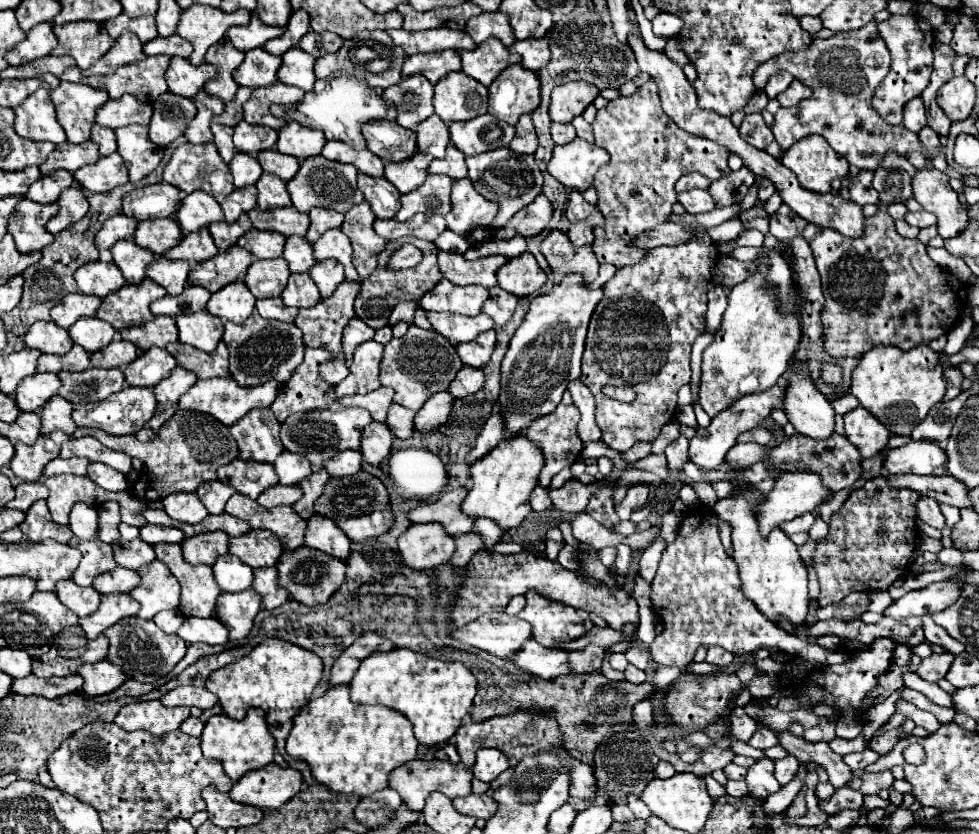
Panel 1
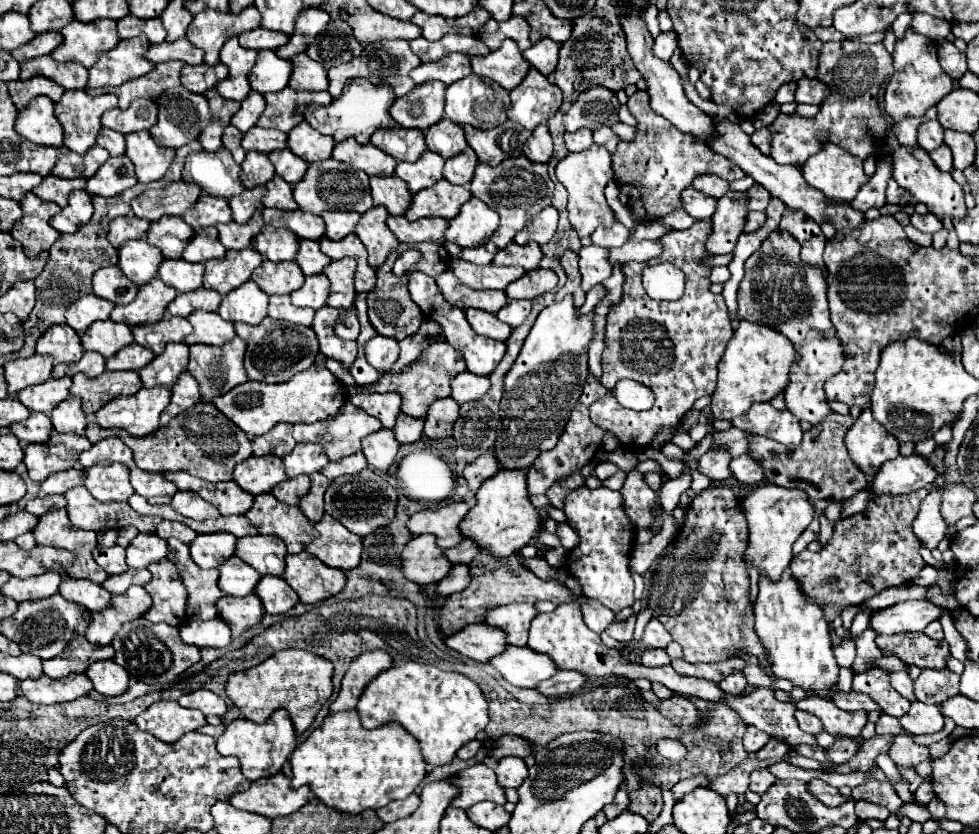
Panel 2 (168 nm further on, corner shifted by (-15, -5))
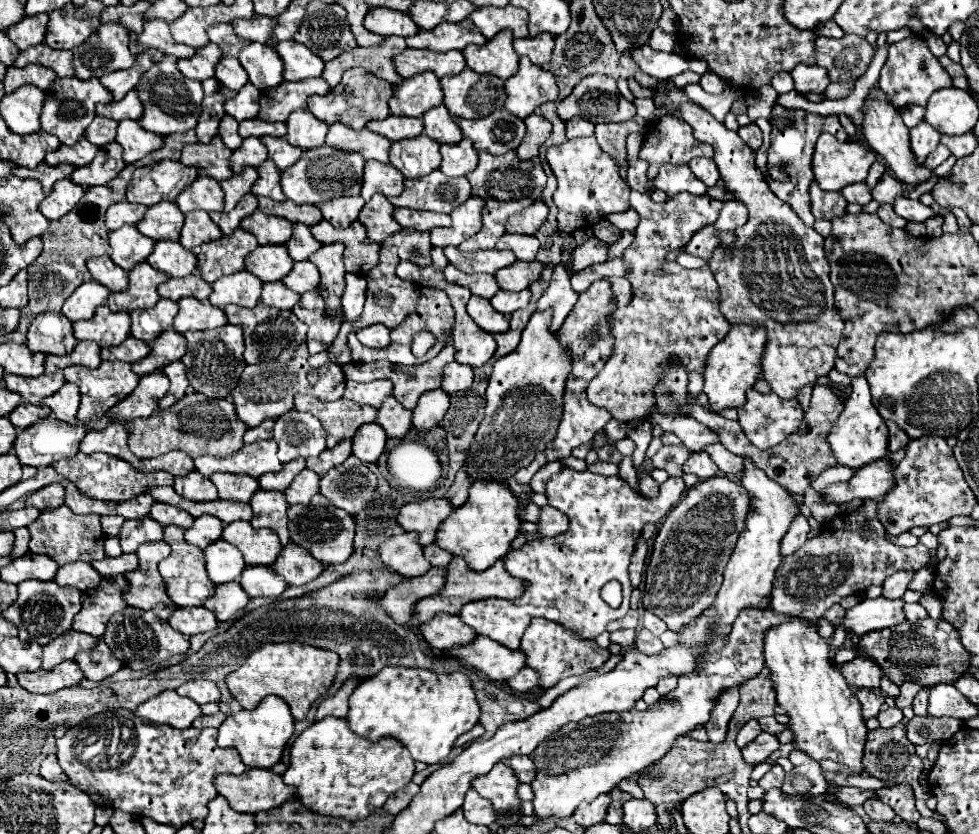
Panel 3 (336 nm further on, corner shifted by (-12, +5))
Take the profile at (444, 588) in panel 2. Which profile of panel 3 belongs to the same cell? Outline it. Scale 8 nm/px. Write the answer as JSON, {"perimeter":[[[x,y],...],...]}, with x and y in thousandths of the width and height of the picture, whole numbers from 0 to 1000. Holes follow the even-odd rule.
{"perimeter":[[[441,680],[437,687],[423,694],[415,694],[407,704],[398,706],[390,718],[390,728],[400,737],[407,749],[417,749],[421,725],[437,713],[445,713],[447,709],[451,709],[454,699],[456,680]]]}

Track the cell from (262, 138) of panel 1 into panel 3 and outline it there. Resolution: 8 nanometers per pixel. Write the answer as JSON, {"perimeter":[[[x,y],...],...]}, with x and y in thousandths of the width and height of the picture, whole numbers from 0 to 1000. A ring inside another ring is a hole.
{"perimeter":[[[251,143],[245,147],[243,159],[247,167],[251,164],[270,164],[270,162],[278,162],[278,164],[290,164],[292,159],[292,150],[290,147],[278,147],[278,145],[268,145],[268,143]]]}

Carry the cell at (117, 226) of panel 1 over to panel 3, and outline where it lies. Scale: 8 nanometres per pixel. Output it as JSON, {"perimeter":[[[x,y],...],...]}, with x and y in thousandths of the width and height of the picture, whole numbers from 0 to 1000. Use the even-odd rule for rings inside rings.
{"perimeter":[[[131,241],[118,243],[118,246],[112,246],[112,251],[108,253],[108,272],[112,277],[118,277],[127,270],[139,270],[147,258],[149,258],[147,246],[135,246]]]}

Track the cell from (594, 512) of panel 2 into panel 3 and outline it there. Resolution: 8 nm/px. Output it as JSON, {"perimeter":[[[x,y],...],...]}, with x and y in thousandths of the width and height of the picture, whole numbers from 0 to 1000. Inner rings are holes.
{"perimeter":[[[576,562],[560,577],[558,596],[564,608],[572,610],[582,622],[580,637],[562,646],[543,646],[529,661],[523,658],[515,668],[515,677],[525,692],[539,697],[535,713],[529,718],[503,716],[498,721],[480,721],[470,733],[472,745],[488,761],[496,761],[519,778],[531,776],[531,766],[543,740],[570,745],[592,764],[607,766],[619,757],[623,745],[635,742],[644,730],[646,701],[641,694],[641,677],[656,632],[660,627],[674,627],[684,610],[693,606],[699,589],[699,577],[684,572],[674,582],[670,598],[660,598],[648,591],[633,572]],[[625,694],[633,697],[637,709],[637,721],[631,730],[625,730],[613,716],[615,701]]]}

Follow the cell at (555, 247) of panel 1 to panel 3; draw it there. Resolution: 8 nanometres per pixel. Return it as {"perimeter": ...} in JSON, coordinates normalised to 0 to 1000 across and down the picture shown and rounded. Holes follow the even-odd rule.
{"perimeter":[[[582,301],[574,303],[574,313],[566,320],[566,330],[564,337],[560,342],[560,347],[556,349],[556,354],[550,361],[550,371],[547,373],[556,373],[560,368],[566,371],[566,382],[564,382],[564,394],[572,394],[578,378],[584,373],[584,368],[590,361],[590,351],[584,347],[582,342],[582,327],[578,323],[580,313],[584,311]]]}

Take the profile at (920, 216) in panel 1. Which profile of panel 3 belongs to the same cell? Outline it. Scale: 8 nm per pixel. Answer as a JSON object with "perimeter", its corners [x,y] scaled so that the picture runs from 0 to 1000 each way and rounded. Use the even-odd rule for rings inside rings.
{"perimeter":[[[919,236],[919,241],[913,241],[913,253],[925,265],[946,265],[954,258],[952,248],[946,248],[938,239],[927,236]]]}

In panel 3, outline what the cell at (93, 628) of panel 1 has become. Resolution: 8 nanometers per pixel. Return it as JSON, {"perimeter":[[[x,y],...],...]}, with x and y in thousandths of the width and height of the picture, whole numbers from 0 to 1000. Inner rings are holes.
{"perimeter":[[[112,692],[102,699],[102,704],[92,706],[84,711],[84,730],[76,740],[74,754],[80,754],[84,759],[104,764],[110,749],[110,742],[129,730],[127,711],[131,706],[131,694],[125,692]]]}

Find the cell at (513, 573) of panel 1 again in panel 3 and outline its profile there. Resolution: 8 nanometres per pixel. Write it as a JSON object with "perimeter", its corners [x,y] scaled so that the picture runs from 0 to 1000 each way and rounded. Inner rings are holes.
{"perimeter":[[[464,668],[462,675],[458,677],[458,697],[456,697],[456,704],[445,711],[443,716],[433,716],[425,723],[425,747],[435,747],[437,742],[441,742],[445,735],[460,735],[460,737],[466,737],[470,735],[472,725],[476,725],[478,721],[484,721],[484,718],[498,718],[498,716],[513,716],[513,718],[527,718],[531,716],[535,709],[537,709],[537,697],[529,694],[529,692],[523,692],[517,682],[515,682],[515,673],[511,670],[507,677],[498,680],[496,685],[482,685],[476,673],[472,668]]]}

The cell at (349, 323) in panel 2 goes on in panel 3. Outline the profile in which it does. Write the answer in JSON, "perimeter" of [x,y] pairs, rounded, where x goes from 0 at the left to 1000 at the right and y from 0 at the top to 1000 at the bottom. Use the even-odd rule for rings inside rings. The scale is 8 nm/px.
{"perimeter":[[[339,291],[339,294],[329,294],[319,308],[317,313],[325,320],[327,325],[327,342],[325,342],[325,351],[331,356],[333,361],[333,375],[339,382],[341,373],[349,371],[349,354],[351,354],[351,313],[349,313],[349,303],[351,303],[351,294],[349,291]]]}

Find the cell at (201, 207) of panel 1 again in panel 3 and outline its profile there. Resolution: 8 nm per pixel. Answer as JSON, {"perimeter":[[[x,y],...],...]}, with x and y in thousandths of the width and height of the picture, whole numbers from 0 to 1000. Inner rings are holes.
{"perimeter":[[[202,212],[184,236],[180,239],[180,246],[184,248],[186,255],[192,253],[229,253],[229,231],[227,224],[221,215],[217,212]]]}

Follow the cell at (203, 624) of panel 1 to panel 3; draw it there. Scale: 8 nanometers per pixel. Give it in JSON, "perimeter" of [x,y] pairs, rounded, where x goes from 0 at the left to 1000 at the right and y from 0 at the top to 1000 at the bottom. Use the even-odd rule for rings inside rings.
{"perimeter":[[[196,728],[196,730],[180,730],[180,735],[172,742],[172,747],[188,759],[190,764],[194,761],[202,761],[202,759],[210,759],[210,757],[219,757],[223,752],[223,742],[217,733],[208,730],[208,728]]]}

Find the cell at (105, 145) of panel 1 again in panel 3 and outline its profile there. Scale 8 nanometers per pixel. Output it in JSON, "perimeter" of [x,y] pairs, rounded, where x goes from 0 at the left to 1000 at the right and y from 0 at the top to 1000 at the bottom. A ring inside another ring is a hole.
{"perimeter":[[[98,138],[96,145],[92,147],[92,152],[88,155],[86,164],[88,164],[92,171],[96,171],[96,174],[106,176],[106,174],[110,174],[110,171],[116,169],[116,164],[118,164],[118,152],[121,152],[118,145]]]}

